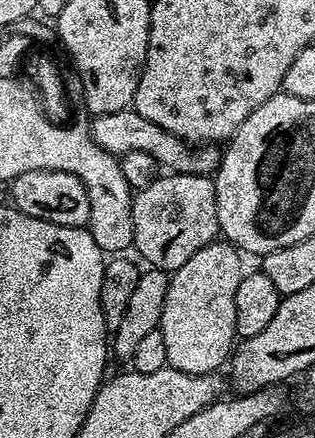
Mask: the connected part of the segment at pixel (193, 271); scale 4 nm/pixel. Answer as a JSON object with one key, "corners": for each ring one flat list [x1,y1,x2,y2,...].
{"corners":[[216,238,201,246,185,266,170,273,158,330,165,338,170,367,190,376,205,376,218,373,218,368,228,363,237,344,237,286,245,275,242,259,235,245]]}

